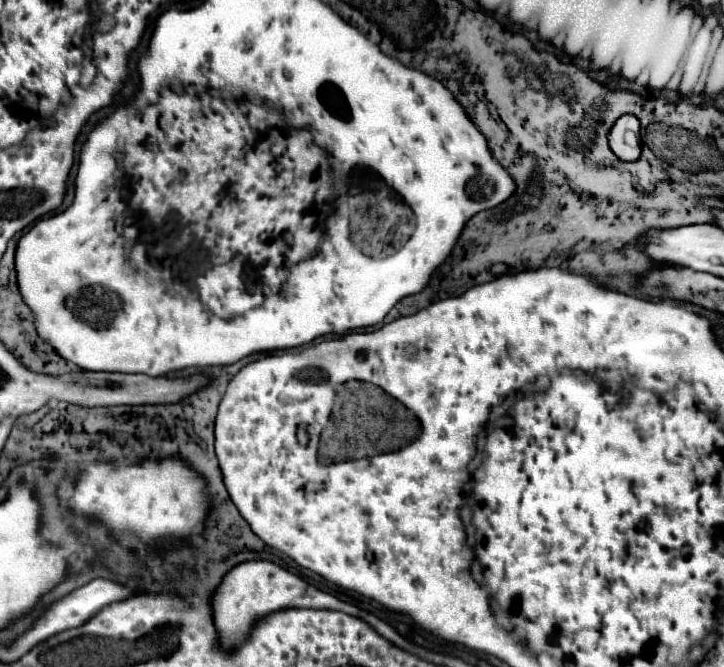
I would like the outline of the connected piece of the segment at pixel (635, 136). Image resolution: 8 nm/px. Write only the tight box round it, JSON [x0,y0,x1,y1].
[609,114,641,162]

